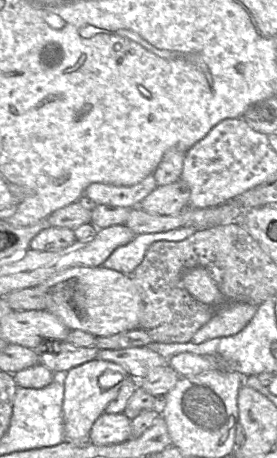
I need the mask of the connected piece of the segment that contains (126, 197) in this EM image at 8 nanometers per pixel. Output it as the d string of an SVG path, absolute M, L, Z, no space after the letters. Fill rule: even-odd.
M152 173L142 181L127 186L92 183L86 188L84 195L97 204L132 208L138 207L156 187L157 183Z

